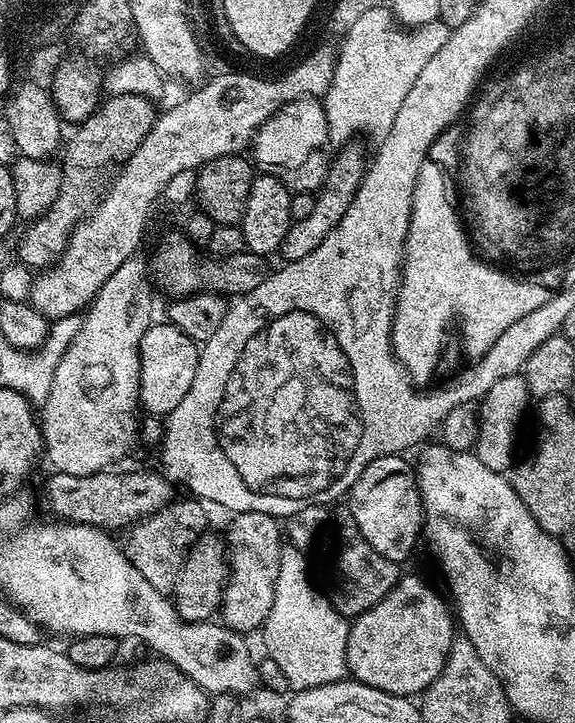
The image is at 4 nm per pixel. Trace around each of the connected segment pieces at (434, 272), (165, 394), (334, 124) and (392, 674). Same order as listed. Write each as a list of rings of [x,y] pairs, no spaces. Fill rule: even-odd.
[[[442,188],[442,194],[430,194],[430,206],[426,208],[428,212],[412,212],[414,232],[406,234],[404,243],[400,287],[396,290],[396,309],[392,315],[392,353],[417,386],[428,386],[433,383],[432,375],[437,375],[440,356],[449,343],[448,331],[451,328],[460,327],[459,343],[465,353],[471,348],[485,348],[488,352],[490,346],[498,342],[498,334],[502,334],[502,330],[514,326],[518,318],[526,318],[526,314],[538,310],[538,306],[545,304],[550,295],[545,286],[538,286],[532,278],[515,280],[514,277],[507,276],[512,274],[481,259],[470,247],[469,233],[456,217],[452,198],[450,188]]]
[[[153,322],[140,343],[140,404],[143,411],[145,408],[152,416],[167,418],[174,406],[190,394],[199,361],[200,348],[195,341],[171,322]]]
[[[377,6],[363,14],[339,41],[334,76],[322,97],[331,143],[346,145],[355,141],[359,132],[384,137],[394,126],[394,114],[410,94],[410,86],[414,86],[426,62],[446,46],[449,35],[450,29],[441,20],[409,30],[398,23],[388,6]]]
[[[401,575],[399,579],[397,579],[395,586],[393,586],[393,588],[391,588],[390,591],[386,594],[386,598],[382,598],[382,602],[378,602],[373,606],[373,608],[371,608],[370,610],[366,610],[365,612],[363,612],[363,614],[361,614],[361,616],[355,617],[355,619],[351,621],[350,627],[348,629],[348,641],[346,642],[346,662],[348,663],[347,675],[351,677],[351,679],[362,682],[366,686],[374,686],[374,690],[386,690],[386,694],[394,694],[395,696],[406,696],[409,698],[419,697],[425,692],[425,690],[427,690],[427,688],[431,686],[431,684],[434,682],[434,678],[438,678],[438,674],[442,674],[442,666],[446,662],[446,658],[448,657],[448,654],[452,649],[452,641],[454,639],[454,633],[452,633],[452,624],[454,628],[454,622],[453,619],[451,622],[450,618],[452,619],[451,609],[449,607],[448,609],[446,608],[445,602],[430,587],[425,586],[425,584],[422,583],[420,579],[414,576]]]

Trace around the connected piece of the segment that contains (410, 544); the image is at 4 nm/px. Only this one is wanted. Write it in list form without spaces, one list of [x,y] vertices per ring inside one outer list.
[[[400,454],[391,456],[380,456],[377,460],[372,460],[362,470],[362,474],[354,482],[354,486],[346,493],[346,506],[354,518],[354,522],[360,531],[360,537],[370,545],[382,558],[403,562],[408,555],[416,548],[416,539],[419,541],[424,527],[424,502],[420,499],[420,489],[418,487],[418,476],[410,465],[404,461],[405,457]]]

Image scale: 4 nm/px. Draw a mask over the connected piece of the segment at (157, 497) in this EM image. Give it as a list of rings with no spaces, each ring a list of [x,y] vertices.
[[[58,471],[44,484],[44,508],[49,517],[69,524],[85,524],[105,530],[123,530],[144,517],[155,516],[174,500],[173,481],[156,472],[66,474]]]

